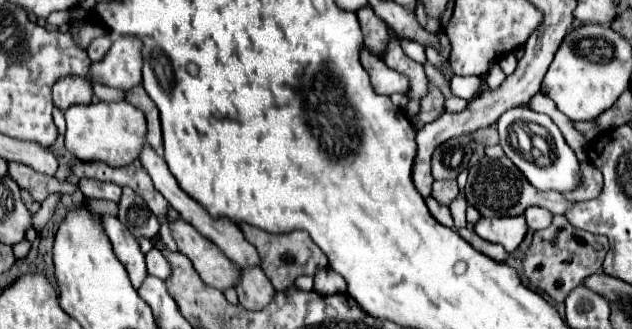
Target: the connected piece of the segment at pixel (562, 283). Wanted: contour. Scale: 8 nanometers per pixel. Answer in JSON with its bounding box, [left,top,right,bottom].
[523,215,609,303]

